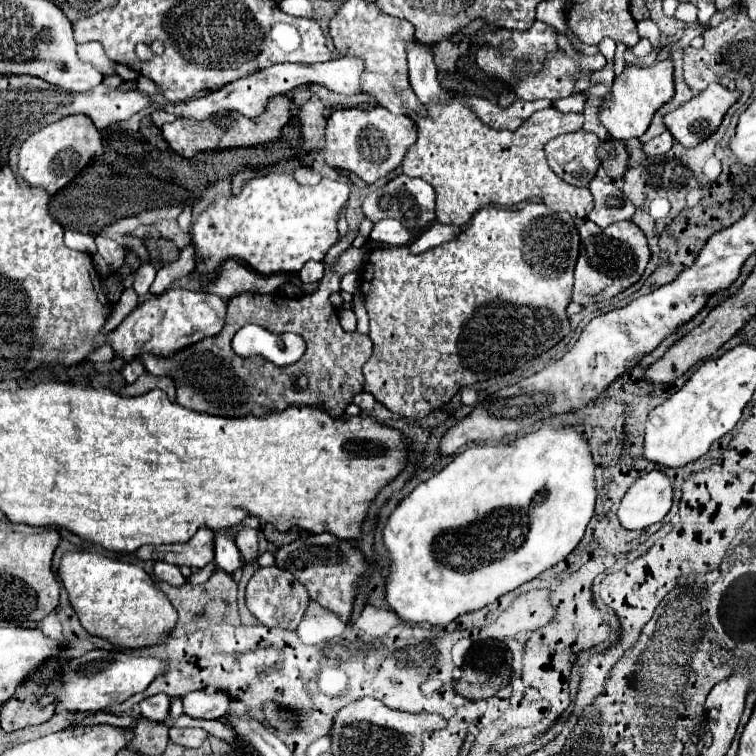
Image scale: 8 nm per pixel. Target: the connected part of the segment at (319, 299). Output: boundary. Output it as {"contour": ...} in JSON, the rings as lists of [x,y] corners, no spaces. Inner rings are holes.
{"contour":[[[350,247],[334,265],[326,265],[324,277],[318,281],[318,289],[300,299],[288,299],[280,293],[242,293],[228,301],[228,325],[220,335],[202,339],[186,349],[176,351],[170,357],[154,353],[140,355],[144,369],[150,375],[168,375],[176,385],[176,401],[196,413],[208,413],[218,417],[262,417],[270,413],[282,413],[292,405],[322,407],[330,417],[342,417],[344,409],[352,403],[352,397],[362,391],[364,375],[362,365],[372,355],[372,341],[358,331],[342,331],[338,323],[338,311],[334,311],[328,297],[340,291],[340,281],[346,273],[368,259],[368,251]],[[336,315],[336,317],[334,317]],[[248,323],[256,323],[268,331],[282,333],[294,331],[310,341],[306,355],[288,367],[276,367],[262,357],[238,357],[230,341],[238,329]]]}

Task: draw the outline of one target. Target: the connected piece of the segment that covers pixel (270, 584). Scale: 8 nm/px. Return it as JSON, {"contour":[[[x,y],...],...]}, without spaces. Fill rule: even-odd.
{"contour":[[[258,567],[246,587],[246,605],[256,615],[256,619],[266,627],[296,629],[300,619],[304,617],[308,601],[310,597],[302,583],[290,571],[278,567]]]}

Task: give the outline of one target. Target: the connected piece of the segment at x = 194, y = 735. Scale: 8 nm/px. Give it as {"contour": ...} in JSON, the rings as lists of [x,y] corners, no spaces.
{"contour":[[[170,727],[170,741],[176,745],[182,745],[186,749],[196,749],[204,743],[208,733],[204,729],[178,729]]]}

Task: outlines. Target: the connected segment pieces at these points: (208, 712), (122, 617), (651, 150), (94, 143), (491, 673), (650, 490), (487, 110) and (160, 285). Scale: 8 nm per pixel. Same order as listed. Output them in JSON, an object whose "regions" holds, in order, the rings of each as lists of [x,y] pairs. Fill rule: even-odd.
{"regions":[[[[192,691],[182,697],[184,715],[190,715],[194,719],[220,719],[222,715],[226,715],[230,701],[232,699],[222,691]]],[[[68,551],[60,561],[58,575],[82,627],[90,635],[104,637],[118,647],[138,649],[164,643],[168,631],[176,625],[176,609],[152,577],[134,563],[110,559],[96,551]]],[[[664,131],[664,133],[660,133],[658,137],[642,143],[642,153],[644,153],[646,157],[662,155],[662,153],[666,153],[672,145],[674,145],[674,137],[670,135],[670,131]]],[[[68,115],[66,119],[42,127],[22,143],[18,175],[32,187],[42,187],[50,195],[54,195],[58,189],[70,183],[94,155],[102,155],[102,151],[102,139],[92,119],[86,115]]],[[[492,639],[492,641],[480,641],[474,643],[464,659],[462,665],[462,677],[454,681],[454,691],[466,699],[488,699],[492,697],[502,685],[510,683],[512,675],[512,655],[504,641]]],[[[660,471],[642,475],[626,491],[618,505],[618,521],[624,529],[642,531],[666,517],[672,507],[672,483]]],[[[470,97],[468,107],[472,107],[476,111],[476,115],[490,127],[494,129],[508,129],[508,131],[516,131],[534,111],[546,109],[552,103],[548,99],[538,99],[538,101],[530,101],[530,103],[522,103],[520,99],[516,99],[512,105],[508,107],[500,107],[498,103],[490,103],[488,99],[476,99]]],[[[188,245],[188,247],[184,247],[184,249],[180,251],[180,255],[178,255],[176,261],[172,261],[172,263],[164,265],[162,269],[158,269],[158,275],[156,275],[156,281],[152,283],[150,293],[152,293],[152,295],[158,295],[158,293],[170,289],[170,285],[172,285],[174,281],[182,279],[182,277],[188,275],[192,269],[194,269],[194,249]]]]}

